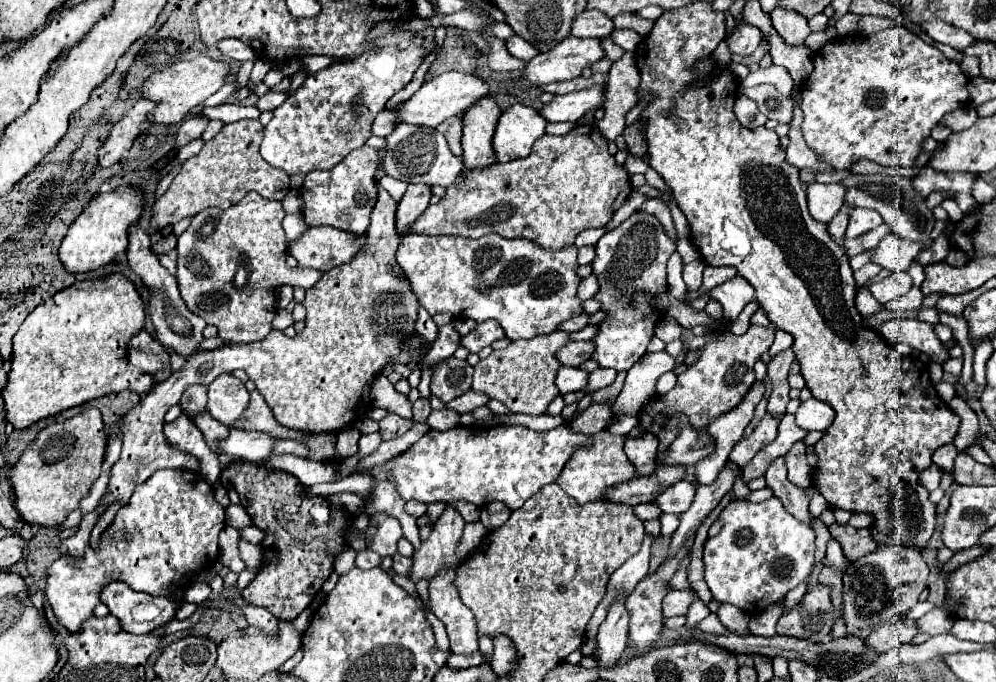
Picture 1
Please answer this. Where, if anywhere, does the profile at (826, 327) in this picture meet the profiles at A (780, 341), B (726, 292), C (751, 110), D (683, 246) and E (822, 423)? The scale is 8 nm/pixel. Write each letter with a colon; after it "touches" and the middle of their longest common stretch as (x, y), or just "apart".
A: touches (789, 333)
B: touches (748, 282)
C: touches (739, 120)
D: touches (694, 247)
E: touches (830, 406)

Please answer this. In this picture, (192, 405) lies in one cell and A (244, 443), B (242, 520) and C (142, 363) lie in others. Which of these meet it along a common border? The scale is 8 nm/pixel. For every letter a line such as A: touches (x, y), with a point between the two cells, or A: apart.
A: apart
B: apart
C: apart

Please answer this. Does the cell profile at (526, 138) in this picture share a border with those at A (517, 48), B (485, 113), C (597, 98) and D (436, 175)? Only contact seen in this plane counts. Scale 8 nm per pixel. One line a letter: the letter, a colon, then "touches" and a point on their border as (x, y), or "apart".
A: apart
B: touches (493, 136)
C: touches (543, 116)
D: apart

